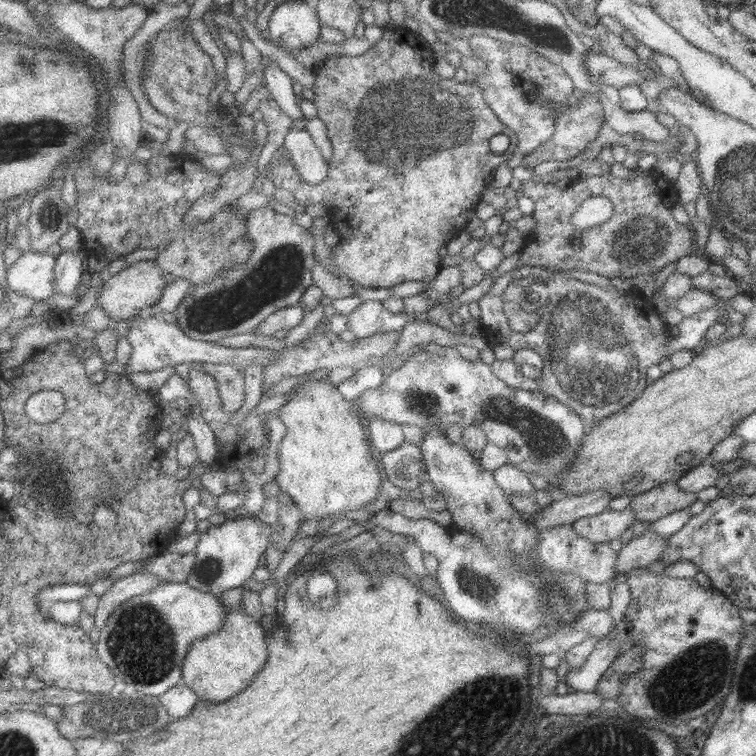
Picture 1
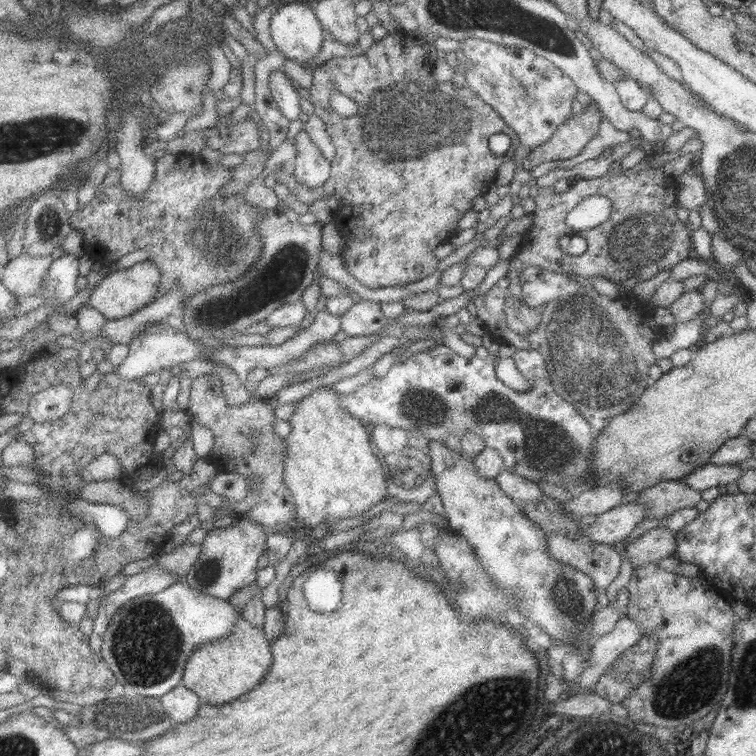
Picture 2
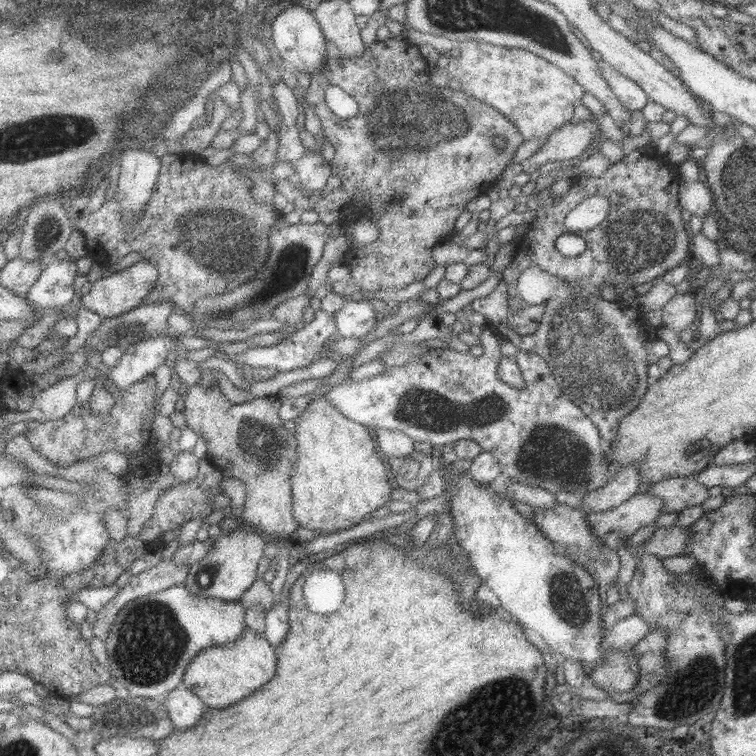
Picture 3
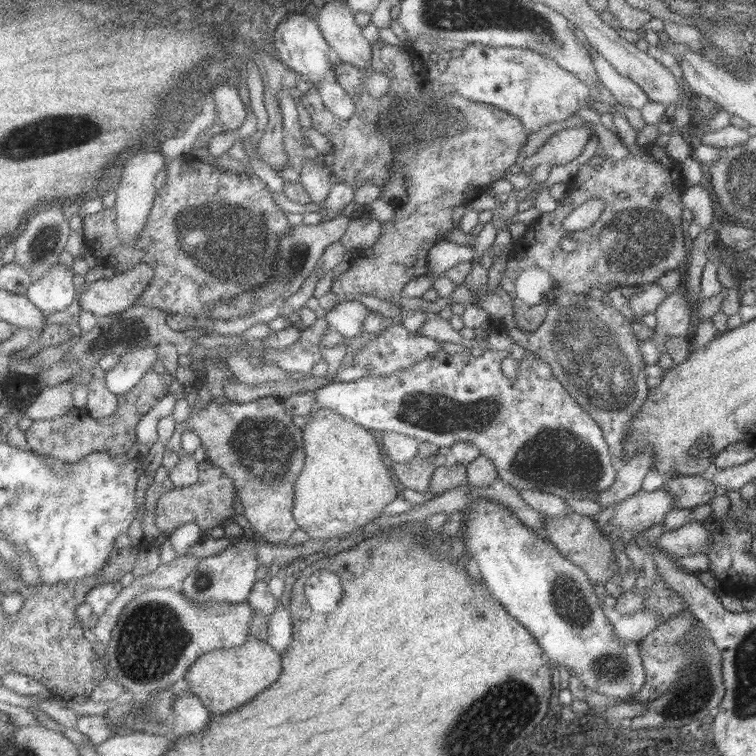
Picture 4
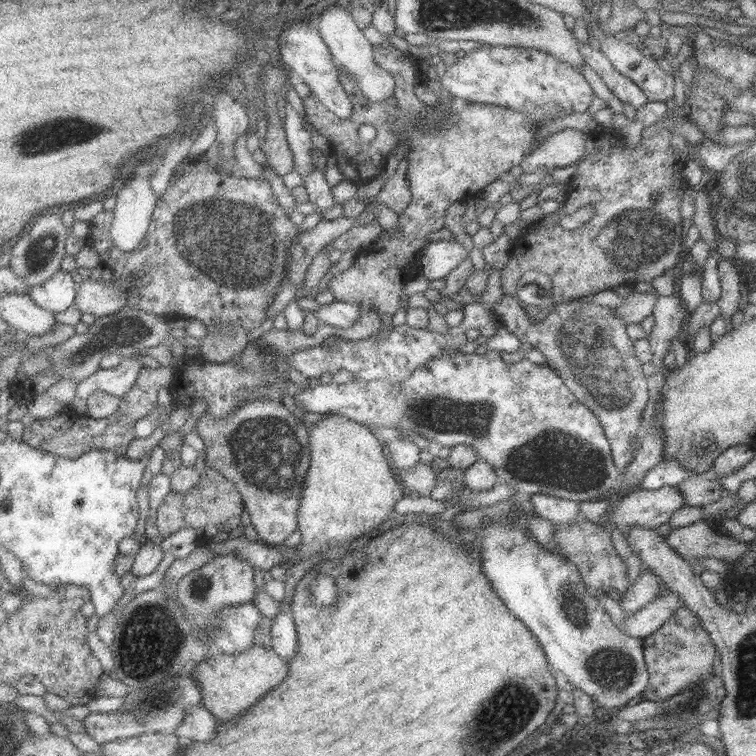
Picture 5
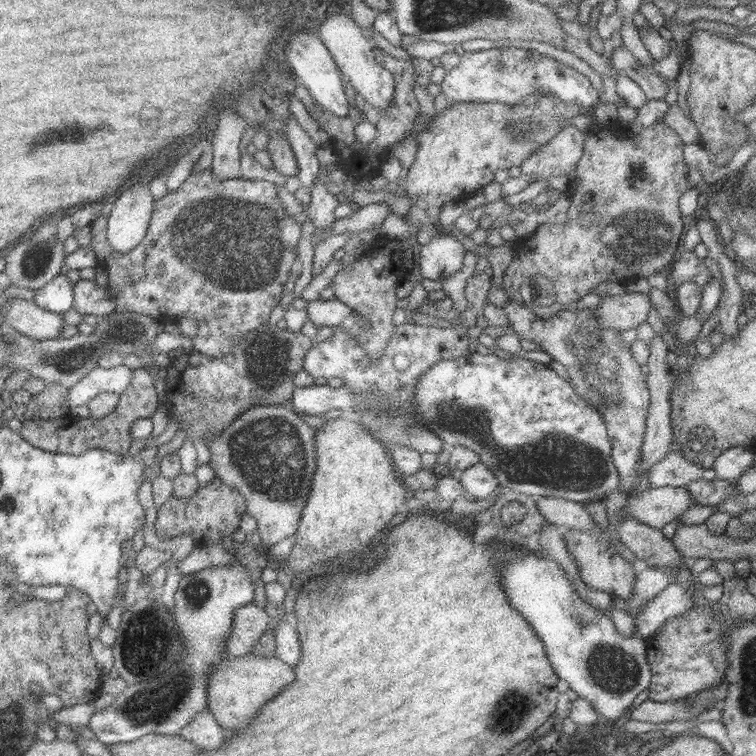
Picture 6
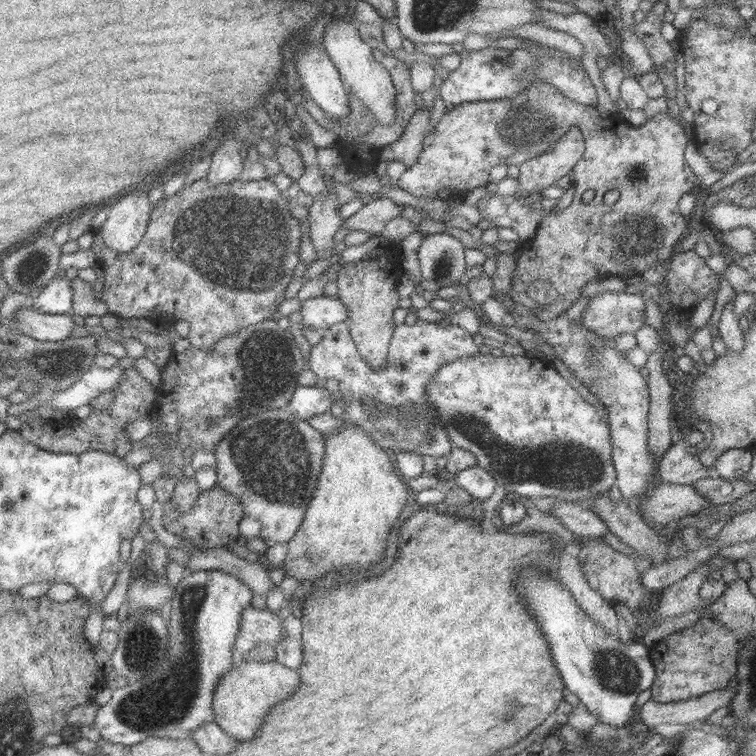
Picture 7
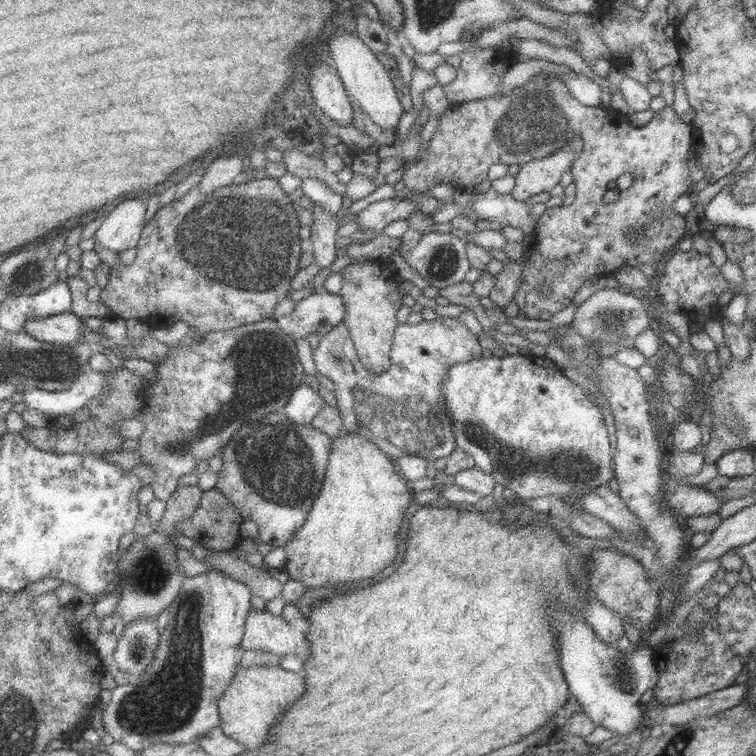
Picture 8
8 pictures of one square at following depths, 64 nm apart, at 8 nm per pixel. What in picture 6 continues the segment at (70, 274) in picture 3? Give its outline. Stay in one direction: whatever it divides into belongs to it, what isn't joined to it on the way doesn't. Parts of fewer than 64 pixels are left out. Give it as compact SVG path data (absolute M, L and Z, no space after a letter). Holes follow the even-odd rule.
M59 275L48 286L36 291L38 306L57 314L75 309L76 285L67 275Z

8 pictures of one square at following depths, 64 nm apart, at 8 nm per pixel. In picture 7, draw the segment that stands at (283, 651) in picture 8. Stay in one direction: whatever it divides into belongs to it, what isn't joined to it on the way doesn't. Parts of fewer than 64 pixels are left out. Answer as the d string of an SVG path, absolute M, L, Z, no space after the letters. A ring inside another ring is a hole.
M251 606L243 612L242 629L237 642L239 657L252 653L258 646L272 643L278 650L290 634L278 613L269 608L260 610Z

